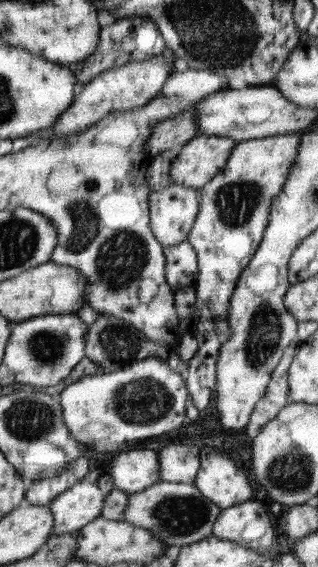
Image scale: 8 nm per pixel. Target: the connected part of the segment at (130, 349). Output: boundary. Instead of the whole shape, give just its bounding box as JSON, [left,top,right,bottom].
[86,316,144,373]

